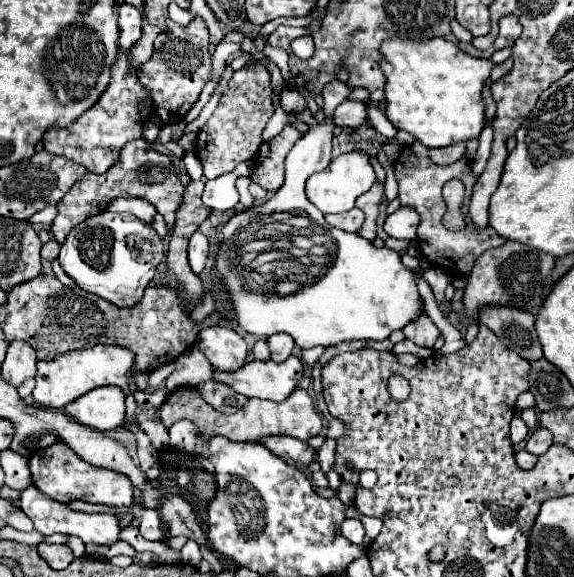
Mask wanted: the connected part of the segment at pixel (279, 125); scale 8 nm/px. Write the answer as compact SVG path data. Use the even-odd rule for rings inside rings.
M275 92L272 94L275 112L263 130L262 136L264 141L270 141L272 138L275 138L289 122L287 113L282 110L282 107L280 106L279 96Z

